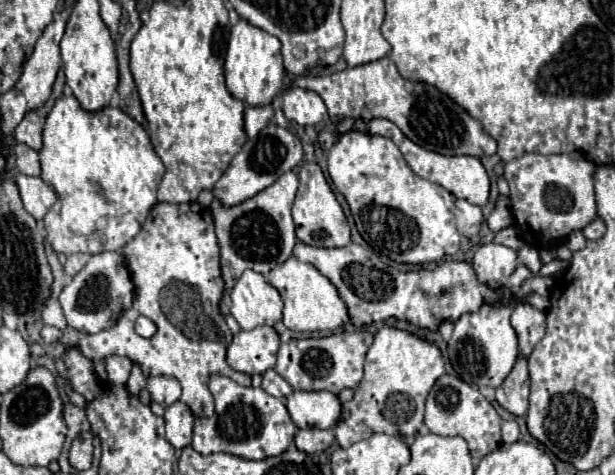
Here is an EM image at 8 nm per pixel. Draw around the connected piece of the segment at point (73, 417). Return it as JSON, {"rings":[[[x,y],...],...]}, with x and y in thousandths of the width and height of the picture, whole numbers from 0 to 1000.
{"rings":[[[104,851],[104,884],[107,884],[107,897],[111,897],[111,914],[107,914],[107,931],[104,931],[104,947],[101,947],[101,964],[111,956],[114,947],[114,935],[117,926],[124,922],[124,914],[137,909],[137,905],[146,905],[146,888],[140,880],[140,855],[127,859],[120,851]]]}

